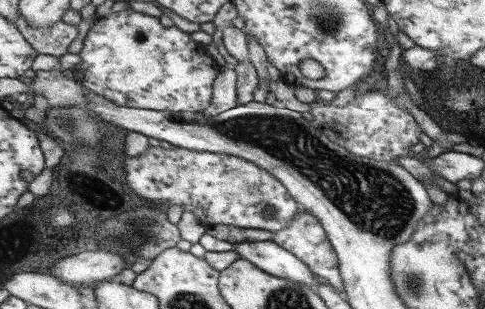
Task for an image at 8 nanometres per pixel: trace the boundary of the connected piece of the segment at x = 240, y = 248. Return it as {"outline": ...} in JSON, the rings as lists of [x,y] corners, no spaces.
{"outline":[[[272,240],[237,242],[233,246],[240,258],[253,262],[266,273],[303,283],[314,291],[320,285],[316,274],[301,259]]]}

